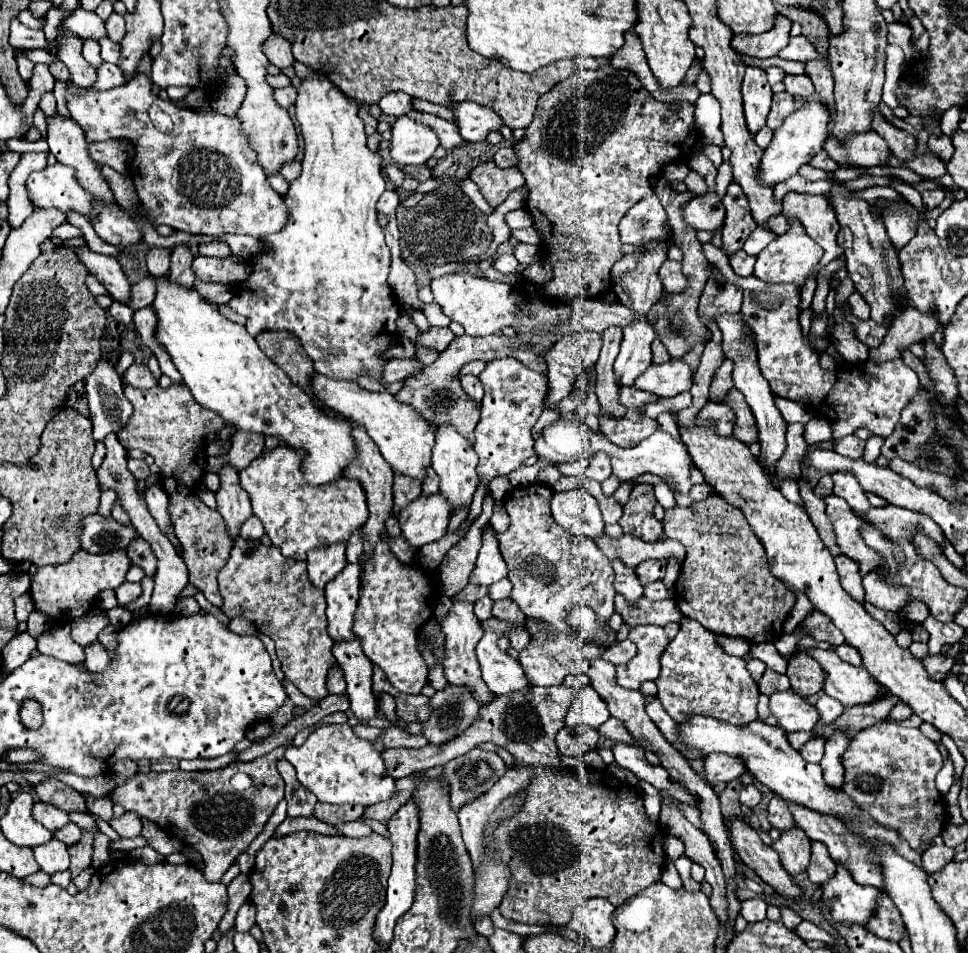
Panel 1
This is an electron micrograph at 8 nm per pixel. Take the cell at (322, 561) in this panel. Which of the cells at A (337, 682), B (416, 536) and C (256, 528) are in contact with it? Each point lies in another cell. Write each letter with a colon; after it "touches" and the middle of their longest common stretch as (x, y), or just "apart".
A: apart
B: apart
C: apart

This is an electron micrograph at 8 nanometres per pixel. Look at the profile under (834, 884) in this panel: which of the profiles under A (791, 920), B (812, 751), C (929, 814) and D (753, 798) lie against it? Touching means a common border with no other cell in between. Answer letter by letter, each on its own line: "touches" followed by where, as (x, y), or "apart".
A: apart
B: apart
C: apart
D: apart

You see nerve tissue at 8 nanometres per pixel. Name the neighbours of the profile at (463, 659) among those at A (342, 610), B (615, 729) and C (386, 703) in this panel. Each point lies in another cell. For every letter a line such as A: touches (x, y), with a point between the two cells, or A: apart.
A: apart
B: apart
C: apart

